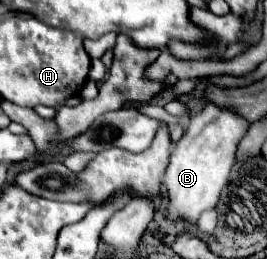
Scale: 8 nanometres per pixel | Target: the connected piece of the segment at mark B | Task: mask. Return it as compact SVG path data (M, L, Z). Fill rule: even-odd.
M207 101L195 117L191 117L191 123L175 145L165 171L165 187L169 195L167 217L171 221L185 219L189 223L195 223L205 209L213 209L213 205L217 205L219 193L227 183L231 167L235 163L237 141L245 137L249 125L251 123L233 109L219 107L211 101Z

